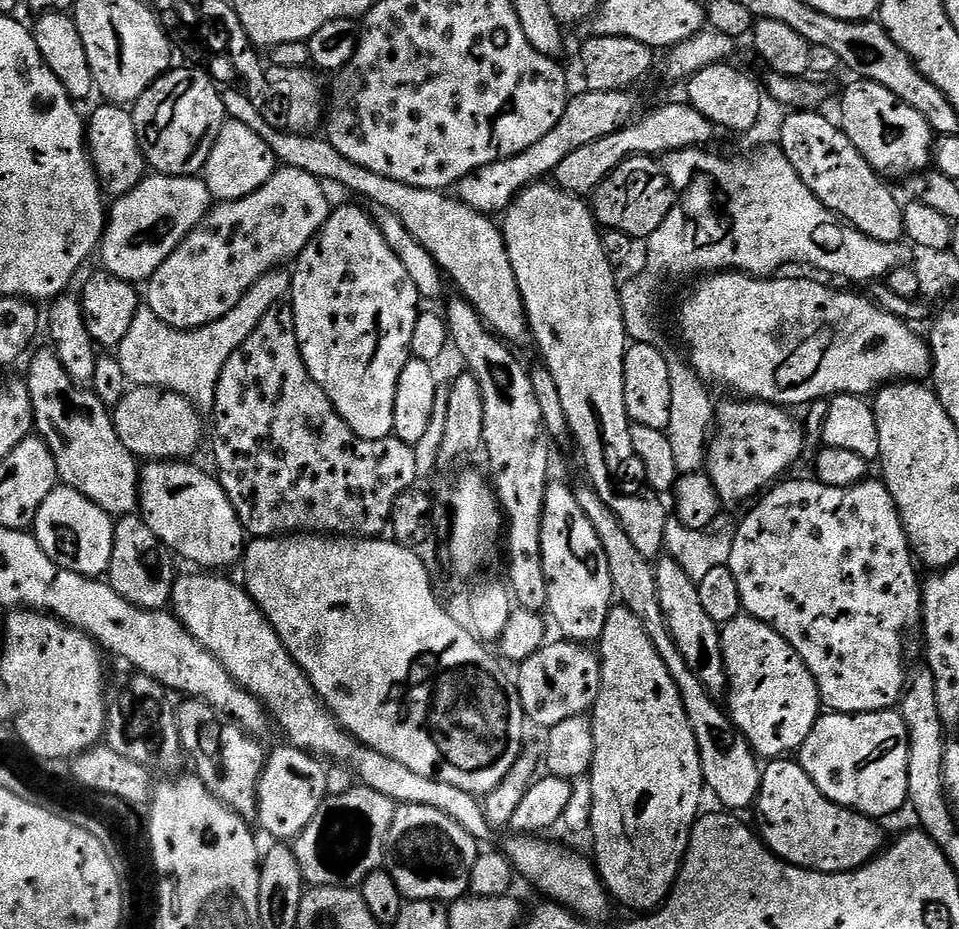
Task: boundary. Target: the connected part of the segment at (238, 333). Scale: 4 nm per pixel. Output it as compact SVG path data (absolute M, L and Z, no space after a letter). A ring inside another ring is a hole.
M273 270L267 272L222 318L210 322L201 328L177 330L162 323L147 306L141 307L135 320L132 321L132 332L136 335L126 335L118 346L118 359L127 379L136 386L151 386L167 388L169 392L182 394L188 400L215 401L218 378L222 374L222 366L254 334L258 322L266 318L266 310L270 306L289 299L292 290L292 272L288 270ZM286 271L286 272L284 272ZM133 339L133 340L132 340Z

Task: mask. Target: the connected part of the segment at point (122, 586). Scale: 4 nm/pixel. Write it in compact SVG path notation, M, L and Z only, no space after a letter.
M135 515L117 519L114 524L116 537L114 538L114 550L112 561L106 573L106 579L122 598L126 598L132 604L140 608L151 608L153 610L164 610L169 607L172 598L172 576L171 555L155 556L157 541L148 531L148 524L143 518Z

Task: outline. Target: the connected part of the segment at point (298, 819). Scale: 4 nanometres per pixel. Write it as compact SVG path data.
M283 746L271 749L264 773L260 775L260 811L258 821L276 842L288 842L303 832L314 814L324 805L329 795L328 772L319 759L313 758L301 748Z

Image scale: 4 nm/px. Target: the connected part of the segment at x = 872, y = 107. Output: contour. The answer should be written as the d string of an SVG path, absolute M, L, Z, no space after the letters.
M857 79L840 100L840 120L850 142L875 172L890 176L915 177L932 162L934 133L924 116L901 102L892 91L881 89L873 80Z

